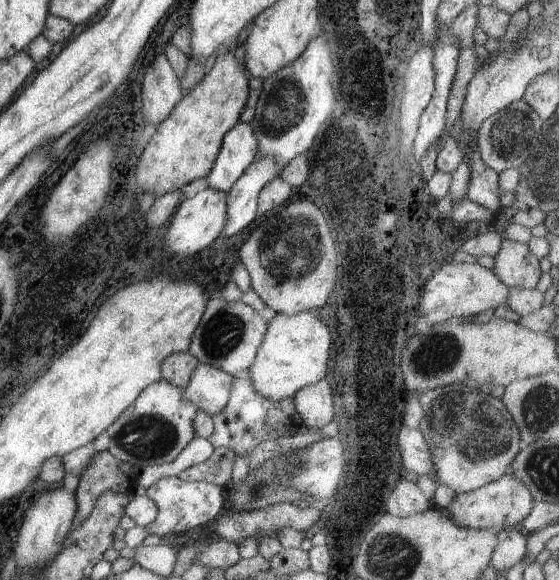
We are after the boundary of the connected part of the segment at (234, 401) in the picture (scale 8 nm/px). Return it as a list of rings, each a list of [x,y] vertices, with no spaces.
[[[244,369],[233,377],[230,398],[226,406],[210,418],[213,433],[207,438],[214,448],[233,448],[240,456],[246,456],[261,442],[290,436],[303,430],[303,420],[295,409],[293,398],[270,400],[258,394],[252,386],[249,370]]]

